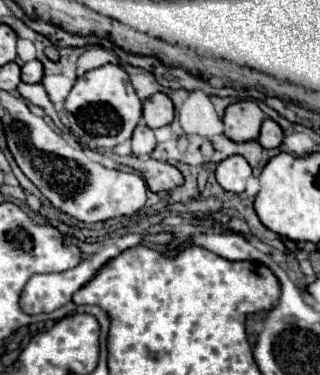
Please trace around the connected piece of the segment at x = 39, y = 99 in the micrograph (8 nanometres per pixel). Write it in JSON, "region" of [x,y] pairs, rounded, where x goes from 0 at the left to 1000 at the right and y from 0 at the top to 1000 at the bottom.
{"region":[[[59,221],[59,232],[53,232],[53,243],[91,269],[91,275],[103,275],[103,280],[122,280],[122,285],[134,285],[141,291],[141,301],[184,333],[184,312],[178,312],[178,296],[172,296],[172,285],[166,285],[166,275],[153,269],[153,259],[147,259],[147,243],[141,243],[141,232],[134,227],[91,227],[91,221]]]}

